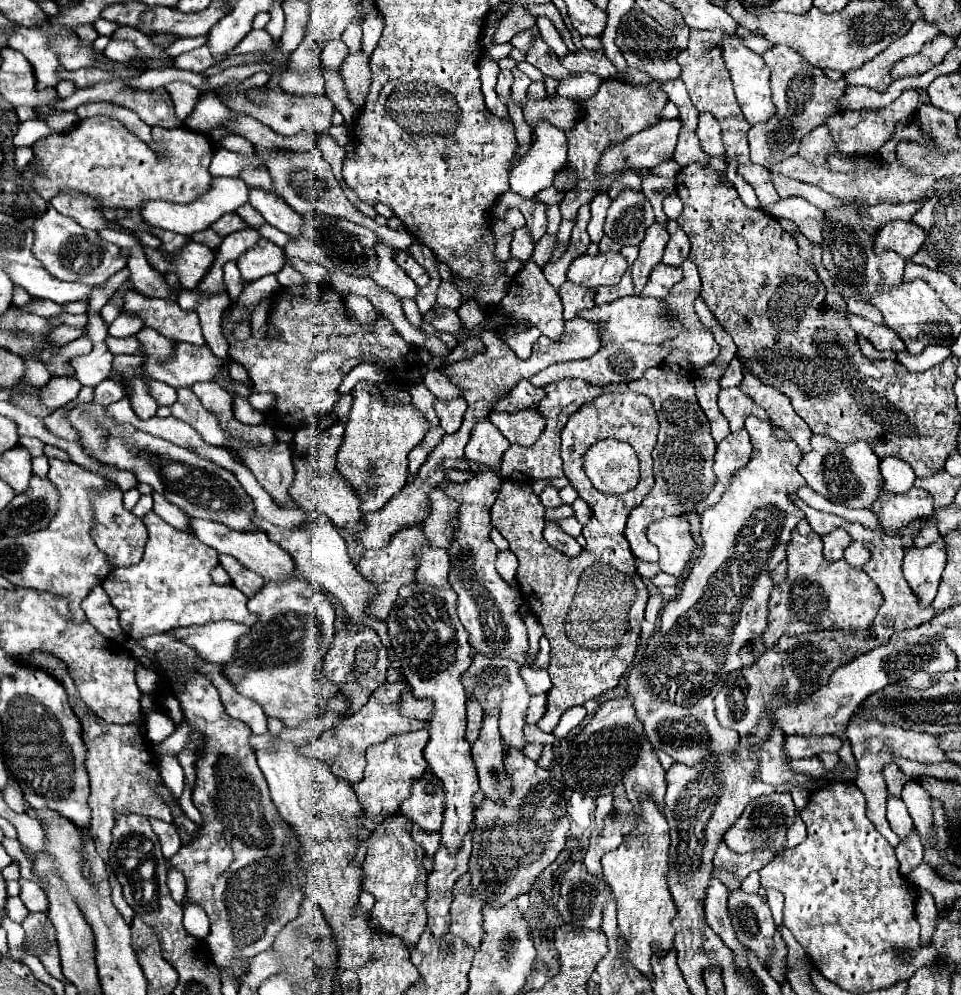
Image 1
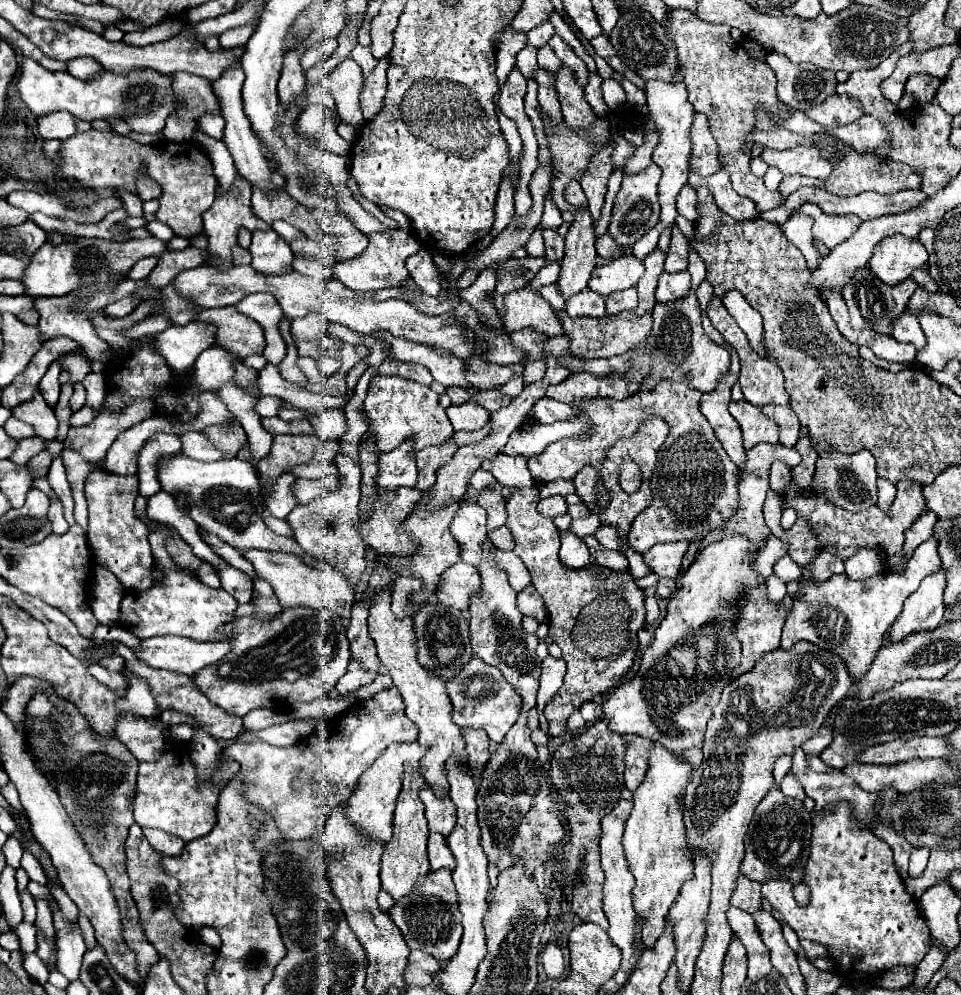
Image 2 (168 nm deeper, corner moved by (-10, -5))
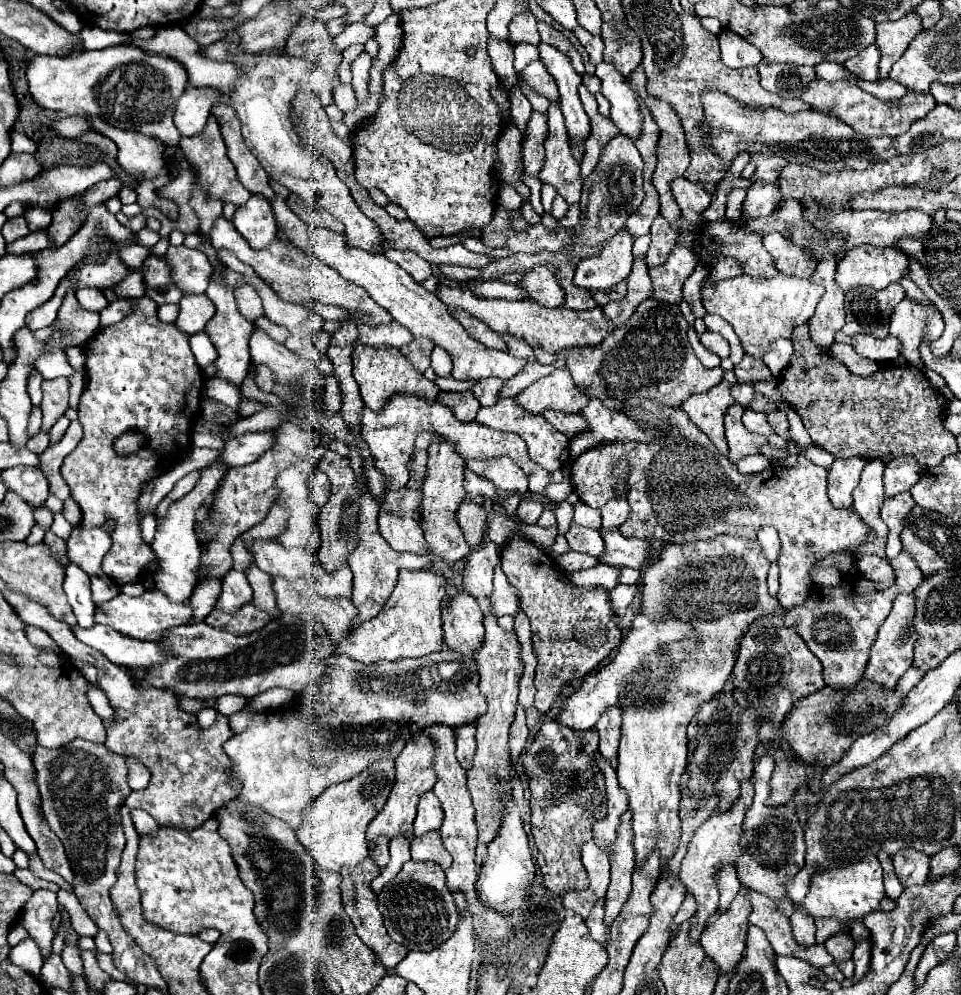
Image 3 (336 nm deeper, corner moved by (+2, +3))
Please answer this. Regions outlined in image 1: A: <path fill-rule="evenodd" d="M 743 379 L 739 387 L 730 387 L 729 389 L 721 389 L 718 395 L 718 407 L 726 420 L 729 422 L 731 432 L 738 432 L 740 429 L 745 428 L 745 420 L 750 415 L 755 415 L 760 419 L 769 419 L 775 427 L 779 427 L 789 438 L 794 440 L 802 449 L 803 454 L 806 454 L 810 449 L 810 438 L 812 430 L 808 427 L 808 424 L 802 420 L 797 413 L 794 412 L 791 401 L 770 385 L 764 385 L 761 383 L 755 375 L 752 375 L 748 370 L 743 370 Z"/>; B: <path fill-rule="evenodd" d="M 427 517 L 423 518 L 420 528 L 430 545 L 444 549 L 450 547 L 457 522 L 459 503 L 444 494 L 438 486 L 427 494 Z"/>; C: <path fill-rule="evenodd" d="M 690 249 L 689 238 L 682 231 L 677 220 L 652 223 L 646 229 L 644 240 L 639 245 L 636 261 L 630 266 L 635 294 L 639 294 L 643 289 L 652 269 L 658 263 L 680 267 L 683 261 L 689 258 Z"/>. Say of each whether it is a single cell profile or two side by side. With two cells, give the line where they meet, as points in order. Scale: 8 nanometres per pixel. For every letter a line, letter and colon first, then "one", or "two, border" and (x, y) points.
A: two, border (738, 388), (743, 390), (766, 413), (767, 417)
B: one
C: two, border (666, 223), (665, 229), (668, 233), (668, 239), (661, 261)

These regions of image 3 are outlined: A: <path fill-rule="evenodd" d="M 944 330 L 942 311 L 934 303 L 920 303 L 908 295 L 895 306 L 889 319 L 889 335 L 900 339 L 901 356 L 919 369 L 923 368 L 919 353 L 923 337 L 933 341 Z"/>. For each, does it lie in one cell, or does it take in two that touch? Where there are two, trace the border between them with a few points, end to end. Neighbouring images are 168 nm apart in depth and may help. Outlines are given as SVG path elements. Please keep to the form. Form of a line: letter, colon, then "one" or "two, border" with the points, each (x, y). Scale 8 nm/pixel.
A: one

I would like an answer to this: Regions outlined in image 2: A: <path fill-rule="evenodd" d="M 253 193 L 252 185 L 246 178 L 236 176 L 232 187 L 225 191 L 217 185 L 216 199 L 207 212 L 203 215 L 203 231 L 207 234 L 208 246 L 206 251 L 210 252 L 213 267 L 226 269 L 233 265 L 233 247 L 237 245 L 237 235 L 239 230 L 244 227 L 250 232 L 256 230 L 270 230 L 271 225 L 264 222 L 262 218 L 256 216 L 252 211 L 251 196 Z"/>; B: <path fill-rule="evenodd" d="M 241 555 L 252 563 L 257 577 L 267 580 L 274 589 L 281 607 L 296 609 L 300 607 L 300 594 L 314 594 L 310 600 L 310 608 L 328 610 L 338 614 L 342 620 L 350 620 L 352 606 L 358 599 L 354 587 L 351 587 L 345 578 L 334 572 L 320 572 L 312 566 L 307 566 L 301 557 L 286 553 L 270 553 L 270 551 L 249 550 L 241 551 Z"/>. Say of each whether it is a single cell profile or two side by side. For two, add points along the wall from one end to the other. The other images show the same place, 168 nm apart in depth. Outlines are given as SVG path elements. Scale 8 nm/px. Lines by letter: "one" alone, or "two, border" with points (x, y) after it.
A: one
B: one

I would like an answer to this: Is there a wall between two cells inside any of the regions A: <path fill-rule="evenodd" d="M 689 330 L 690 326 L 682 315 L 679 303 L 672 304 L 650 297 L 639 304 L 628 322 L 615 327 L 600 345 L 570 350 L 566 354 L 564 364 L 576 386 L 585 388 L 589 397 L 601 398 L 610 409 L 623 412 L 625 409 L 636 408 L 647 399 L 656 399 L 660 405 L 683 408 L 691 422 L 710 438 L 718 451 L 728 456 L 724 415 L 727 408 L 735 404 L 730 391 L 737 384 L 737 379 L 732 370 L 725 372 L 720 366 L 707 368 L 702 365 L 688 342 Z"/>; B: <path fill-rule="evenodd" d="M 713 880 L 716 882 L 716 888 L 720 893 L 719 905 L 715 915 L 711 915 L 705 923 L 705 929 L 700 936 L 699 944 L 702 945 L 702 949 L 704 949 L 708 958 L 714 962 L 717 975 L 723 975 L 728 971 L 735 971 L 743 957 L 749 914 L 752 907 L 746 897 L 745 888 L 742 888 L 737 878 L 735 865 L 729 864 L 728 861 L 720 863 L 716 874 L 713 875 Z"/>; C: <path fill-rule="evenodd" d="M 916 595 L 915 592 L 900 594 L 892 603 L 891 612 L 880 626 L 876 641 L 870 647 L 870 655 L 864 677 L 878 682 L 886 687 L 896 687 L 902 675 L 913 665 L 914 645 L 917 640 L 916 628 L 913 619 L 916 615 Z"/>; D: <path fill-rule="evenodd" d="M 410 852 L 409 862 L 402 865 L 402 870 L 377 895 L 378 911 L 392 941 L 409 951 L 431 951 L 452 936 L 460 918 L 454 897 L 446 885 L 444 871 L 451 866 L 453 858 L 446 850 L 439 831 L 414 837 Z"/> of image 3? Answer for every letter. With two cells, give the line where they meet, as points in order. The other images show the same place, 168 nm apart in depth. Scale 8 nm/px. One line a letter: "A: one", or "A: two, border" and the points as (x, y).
A: two, border (724, 371), (717, 384), (706, 391), (692, 393), (681, 406)
B: two, border (742, 888), (735, 895), (730, 905), (722, 913), (715, 915)
C: one
D: two, border (410, 859), (417, 861), (430, 860), (443, 870)

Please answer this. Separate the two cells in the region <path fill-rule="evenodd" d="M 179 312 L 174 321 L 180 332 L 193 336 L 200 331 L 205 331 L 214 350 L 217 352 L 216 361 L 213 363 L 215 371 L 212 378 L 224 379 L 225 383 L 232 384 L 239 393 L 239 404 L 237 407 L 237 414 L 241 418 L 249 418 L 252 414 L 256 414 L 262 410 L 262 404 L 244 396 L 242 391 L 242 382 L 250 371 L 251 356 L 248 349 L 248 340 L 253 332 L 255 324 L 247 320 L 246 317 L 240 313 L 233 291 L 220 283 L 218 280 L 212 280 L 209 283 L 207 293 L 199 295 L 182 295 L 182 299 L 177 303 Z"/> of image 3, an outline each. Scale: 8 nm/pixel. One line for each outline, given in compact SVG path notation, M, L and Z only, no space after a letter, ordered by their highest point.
M212 280L207 289L207 298L212 301L215 312L210 321L207 322L205 332L208 334L210 341L217 352L216 361L213 363L215 371L212 378L224 379L225 383L232 384L239 393L239 404L237 407L237 414L241 418L249 418L252 414L256 414L262 410L262 404L244 396L242 391L242 382L250 371L249 365L251 364L251 356L248 349L248 340L253 332L255 324L247 320L246 317L240 313L233 291L220 283L218 280Z
M207 293L182 295L182 299L177 304L179 312L174 324L180 332L193 336L200 331L205 331L207 322L211 320L215 312L215 307L207 298Z

